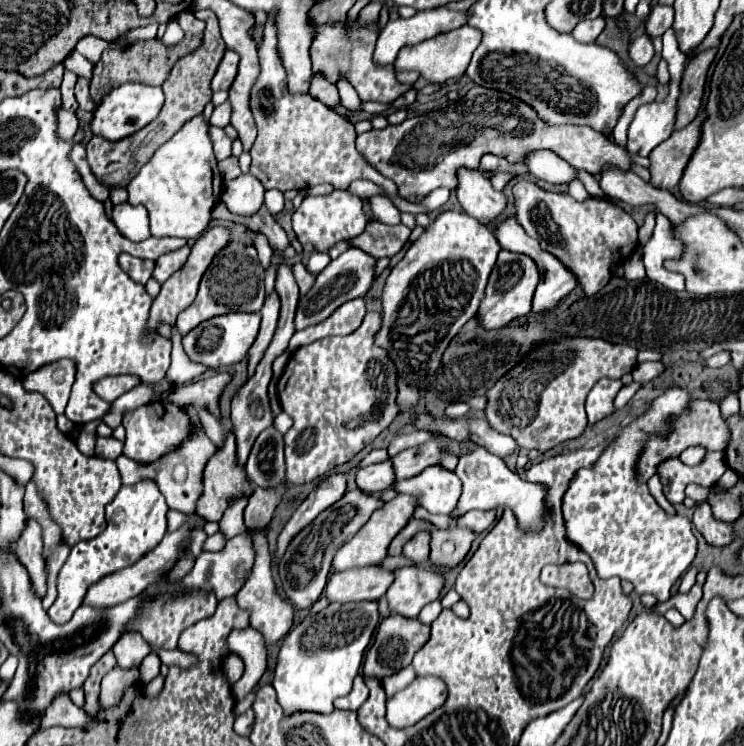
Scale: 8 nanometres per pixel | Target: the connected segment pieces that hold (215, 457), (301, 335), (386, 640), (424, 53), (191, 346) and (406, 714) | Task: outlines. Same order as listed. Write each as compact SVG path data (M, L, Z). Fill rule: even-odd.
M228 432L224 444L216 448L204 468L202 494L196 506L200 506L200 514L210 522L218 522L220 510L224 510L224 498L228 498L228 494L240 494L240 490L248 490L248 494L254 492L246 474L242 470L236 470L234 452L234 434Z
M362 298L352 300L344 306L340 306L340 310L334 310L334 314L330 314L330 318L322 320L320 324L308 326L308 330L296 330L288 348L294 352L300 346L304 346L308 342L314 342L318 338L324 338L324 336L350 334L350 330L356 330L356 326L360 326L364 314L366 314L364 300Z
M392 614L384 618L374 634L374 644L370 646L364 660L364 674L368 678L386 678L406 668L412 662L412 656L426 644L430 638L430 626L422 624L416 618L402 618L400 614Z
M460 26L456 30L450 30L448 34L438 34L434 38L428 38L424 42L418 42L414 46L404 46L394 62L396 72L418 72L428 84L444 84L448 80L460 78L472 58L472 52L478 48L482 34L472 26Z
M232 312L232 314L210 318L210 320L202 322L200 326L196 326L194 330L190 330L182 338L182 346L192 362L204 364L206 368L214 370L214 368L222 368L222 366L232 366L246 358L252 342L256 340L258 328L260 328L260 314Z
M434 676L416 678L408 688L388 700L386 720L392 728L406 728L446 702L446 686Z

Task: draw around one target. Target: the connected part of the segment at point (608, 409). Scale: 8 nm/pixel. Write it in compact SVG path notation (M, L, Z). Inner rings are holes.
M602 378L596 382L596 386L592 388L592 392L588 394L586 400L586 414L588 414L588 424L594 424L598 420L602 420L604 416L614 412L612 400L618 394L618 390L622 388L620 380L610 380L610 378Z

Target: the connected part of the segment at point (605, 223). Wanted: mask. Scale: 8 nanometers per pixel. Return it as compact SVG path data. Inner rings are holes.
M530 180L516 182L512 194L516 218L526 234L536 238L546 252L560 258L576 274L578 284L588 296L596 294L610 280L610 264L622 264L634 252L634 246L638 246L636 222L612 202L598 198L578 202L568 192L550 192Z

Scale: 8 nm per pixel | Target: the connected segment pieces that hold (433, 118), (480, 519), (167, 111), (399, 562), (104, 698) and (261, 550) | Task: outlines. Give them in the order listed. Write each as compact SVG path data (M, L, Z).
M484 86L470 88L462 100L456 100L442 110L432 110L426 116L406 118L396 126L388 124L384 130L358 134L356 148L370 166L374 166L386 178L392 178L398 184L400 196L410 202L440 186L454 190L456 170L460 166L476 170L484 154L506 156L510 162L518 162L524 150L548 148L562 156L568 164L584 168L590 174L598 174L606 164L616 164L624 170L632 164L628 154L608 136L604 138L602 132L596 132L590 126L574 124L550 126L530 104L506 92Z
M470 510L464 516L460 516L460 520L458 520L456 526L468 528L474 534L482 534L484 530L490 528L490 524L494 522L494 518L496 518L496 512L490 512L490 510L488 512L486 510Z
M194 12L196 18L204 20L206 22L206 30L204 30L204 44L180 58L168 80L162 84L162 90L164 90L164 96L166 96L166 102L164 102L164 110L160 112L160 116L150 122L148 126L144 126L144 130L140 130L138 134L132 134L132 138L124 138L120 142L108 142L100 136L94 136L88 144L86 144L86 152L88 152L88 164L92 168L92 174L96 176L96 180L100 184L104 184L106 188L126 188L128 182L138 174L138 170L152 158L154 150L164 144L166 140L170 140L182 126L184 122L188 122L190 118L202 114L204 106L210 102L212 98L212 92L210 92L210 80L226 52L226 44L222 40L222 34L220 34L220 26L218 26L218 18L216 14L212 12Z
M403 555L387 556L384 562L380 564L381 567L388 569L388 570L394 570L396 568L401 568L402 566L410 566L410 565L416 566L414 562L412 562L411 560L408 560Z
M116 666L102 678L102 688L100 688L100 706L102 708L114 708L120 698L124 696L124 690L128 686L140 686L140 670L138 668L122 668Z
M262 528L254 530L254 534L252 534L252 544L254 544L254 550L256 550L254 568L252 568L252 574L250 574L246 584L244 584L244 588L236 594L236 602L238 602L240 608L244 608L244 610L250 612L250 624L264 636L266 646L272 646L272 644L276 644L278 640L282 640L282 638L288 634L288 630L292 628L294 608L292 608L290 602L284 602L284 600L278 596L271 572L272 554L270 554L270 548L268 548L266 530L262 530Z

